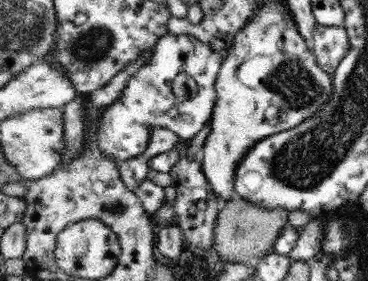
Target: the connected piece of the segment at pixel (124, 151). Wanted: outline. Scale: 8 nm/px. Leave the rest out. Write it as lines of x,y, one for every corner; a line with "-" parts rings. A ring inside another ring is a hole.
167,35
154,47
154,56
134,75
124,89
123,95
109,107
98,121
98,144
110,157
119,162
127,161
145,153
159,126
180,135
182,143
195,139
214,117
218,92
215,82
226,57
217,53
210,44
192,35
-
185,73
197,84
197,93
177,105
173,91
175,79

